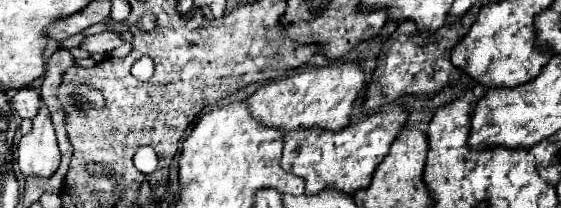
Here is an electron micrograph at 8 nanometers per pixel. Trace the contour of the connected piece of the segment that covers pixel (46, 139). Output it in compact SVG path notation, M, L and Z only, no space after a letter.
M40 106L32 120L32 132L18 142L18 166L24 176L52 176L60 164L60 150L56 144L50 110Z

